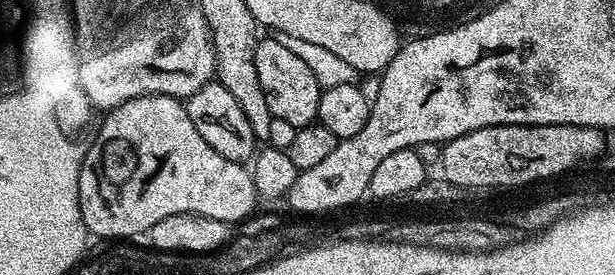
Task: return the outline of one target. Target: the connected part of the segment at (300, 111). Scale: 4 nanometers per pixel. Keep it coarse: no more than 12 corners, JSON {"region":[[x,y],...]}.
{"region":[[269,36],[254,43],[256,76],[279,123],[311,125],[323,88]]}

